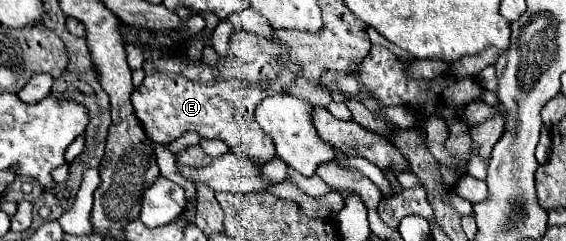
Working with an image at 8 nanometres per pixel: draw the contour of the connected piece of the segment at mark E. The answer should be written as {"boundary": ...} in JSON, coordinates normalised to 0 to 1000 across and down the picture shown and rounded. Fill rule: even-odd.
{"boundary":[[[413,124],[406,149],[406,224],[399,241],[385,241],[382,274],[360,266],[360,249],[336,249],[322,207],[314,199],[258,199],[258,249],[254,249],[254,299],[258,332],[247,365],[233,382],[233,440],[237,473],[258,531],[258,556],[279,589],[279,598],[300,598],[311,573],[318,573],[329,548],[350,548],[364,581],[392,581],[406,606],[410,631],[420,631],[442,664],[473,672],[488,647],[488,614],[481,573],[456,523],[449,490],[449,456],[456,423],[463,423],[470,398],[502,390],[505,365],[512,365],[530,324],[530,266],[505,241],[505,183],[491,183],[491,166],[481,149],[456,149],[435,124]]]}

